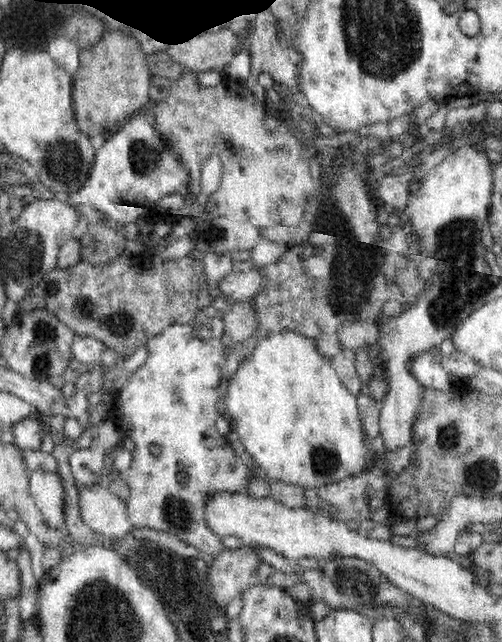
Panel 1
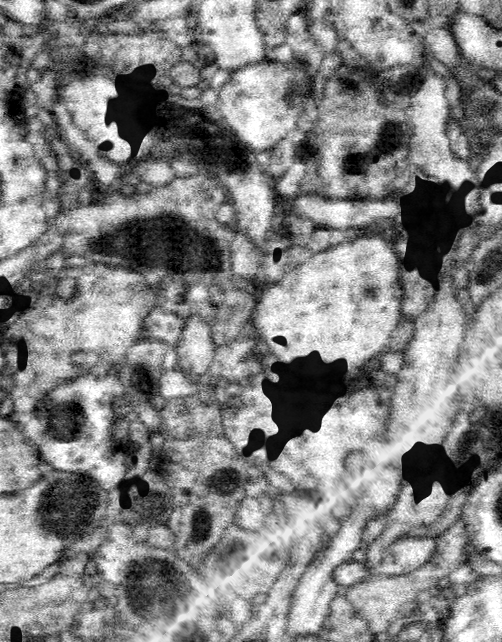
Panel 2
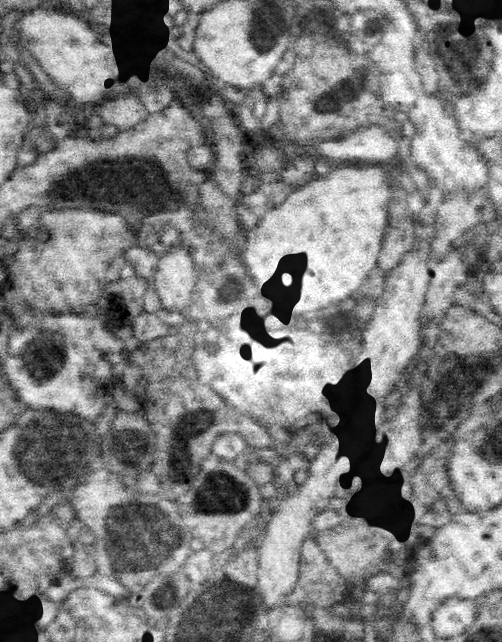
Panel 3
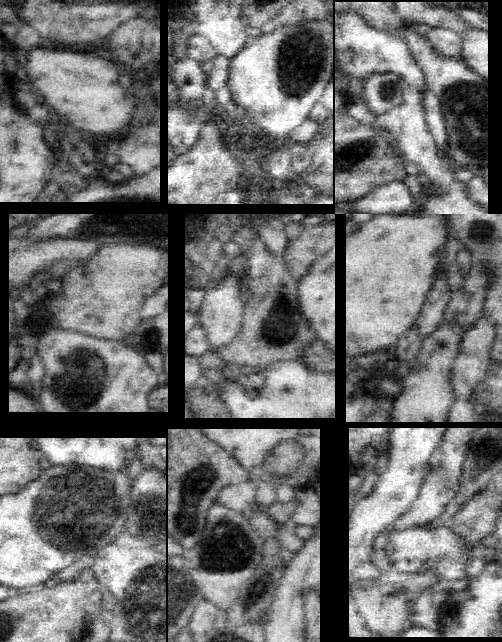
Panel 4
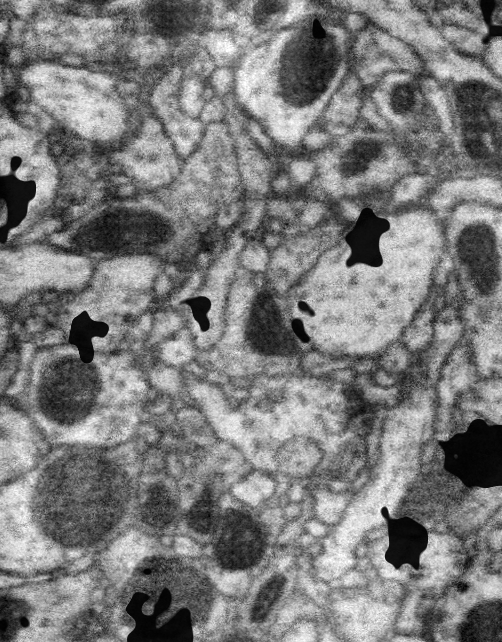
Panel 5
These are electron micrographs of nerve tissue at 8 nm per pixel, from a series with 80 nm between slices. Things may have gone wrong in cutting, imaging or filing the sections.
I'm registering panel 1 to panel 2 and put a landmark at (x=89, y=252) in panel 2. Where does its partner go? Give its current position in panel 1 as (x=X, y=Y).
(x=320, y=173)

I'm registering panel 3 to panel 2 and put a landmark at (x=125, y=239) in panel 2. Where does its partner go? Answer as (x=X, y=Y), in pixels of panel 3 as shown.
(x=100, y=182)

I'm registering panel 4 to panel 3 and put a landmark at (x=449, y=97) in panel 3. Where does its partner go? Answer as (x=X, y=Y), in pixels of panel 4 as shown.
(x=466, y=157)

